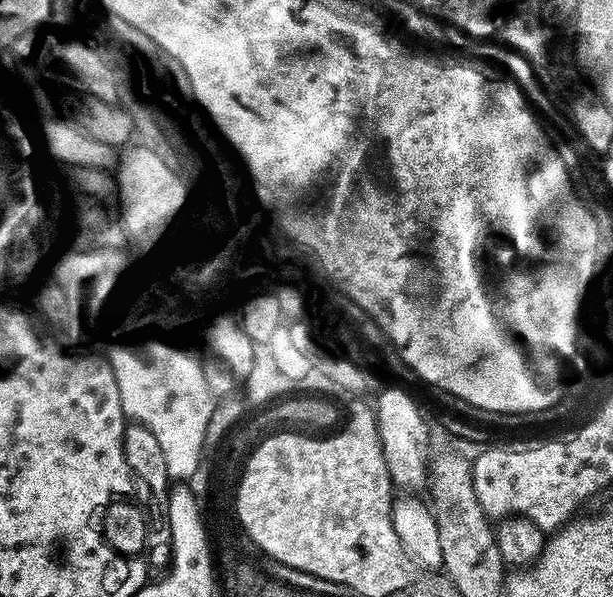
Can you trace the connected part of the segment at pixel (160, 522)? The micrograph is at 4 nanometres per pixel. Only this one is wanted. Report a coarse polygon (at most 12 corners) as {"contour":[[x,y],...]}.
{"contour":[[131,421],[124,460],[151,571],[170,564],[172,479],[156,436]]}

